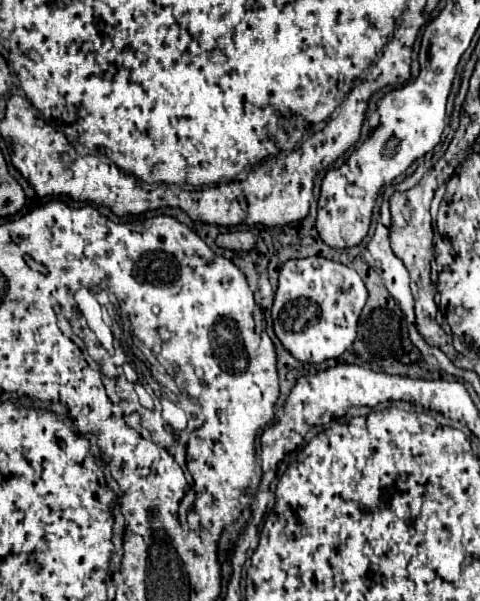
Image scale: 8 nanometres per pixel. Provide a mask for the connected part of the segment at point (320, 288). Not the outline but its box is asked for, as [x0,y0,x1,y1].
[272,256,368,362]

